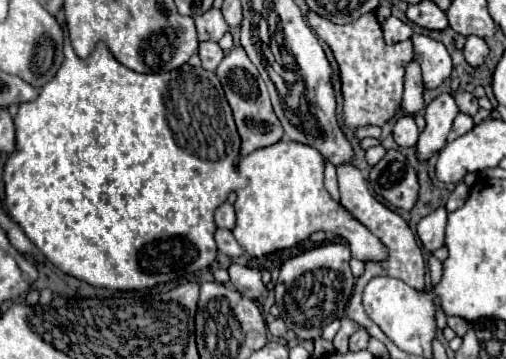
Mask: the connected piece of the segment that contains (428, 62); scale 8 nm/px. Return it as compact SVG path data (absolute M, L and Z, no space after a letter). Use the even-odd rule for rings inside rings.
M413 35L413 53L423 71L423 85L425 89L439 87L451 75L451 57L443 43L427 37L427 35Z

